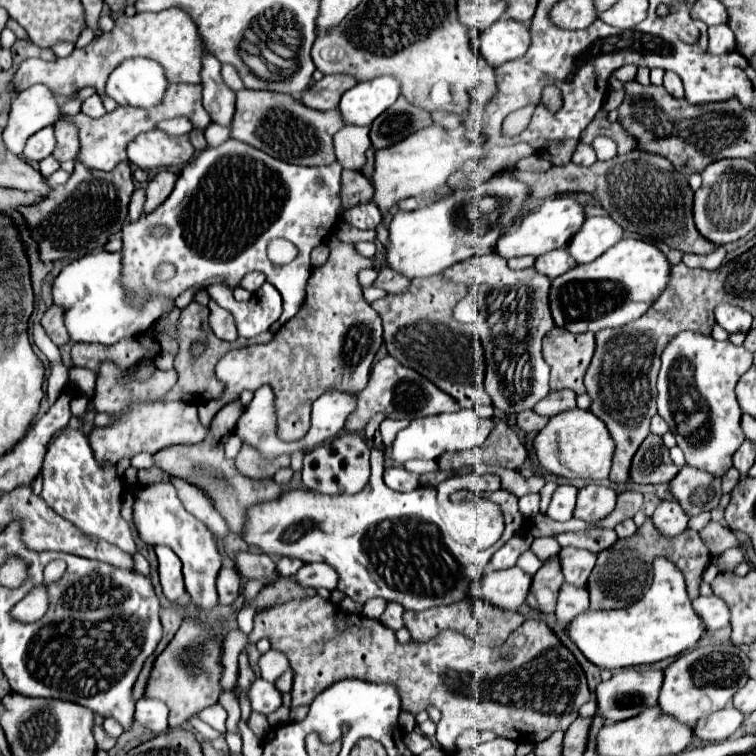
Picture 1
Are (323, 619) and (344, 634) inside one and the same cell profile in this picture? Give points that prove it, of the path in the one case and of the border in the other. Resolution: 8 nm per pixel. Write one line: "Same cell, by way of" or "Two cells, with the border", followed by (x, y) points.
Same cell, by way of (331, 634)

